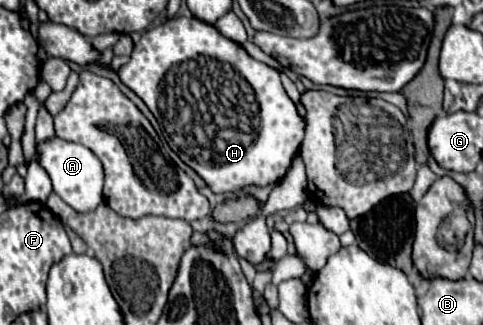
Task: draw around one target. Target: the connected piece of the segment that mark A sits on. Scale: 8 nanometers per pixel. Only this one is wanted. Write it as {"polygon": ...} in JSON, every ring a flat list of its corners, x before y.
{"polygon":[[59,137,41,141,37,145,39,165,47,171,53,183,53,191,75,211,85,213,93,211,97,205,103,203,103,167,101,161,81,143,63,141]]}

